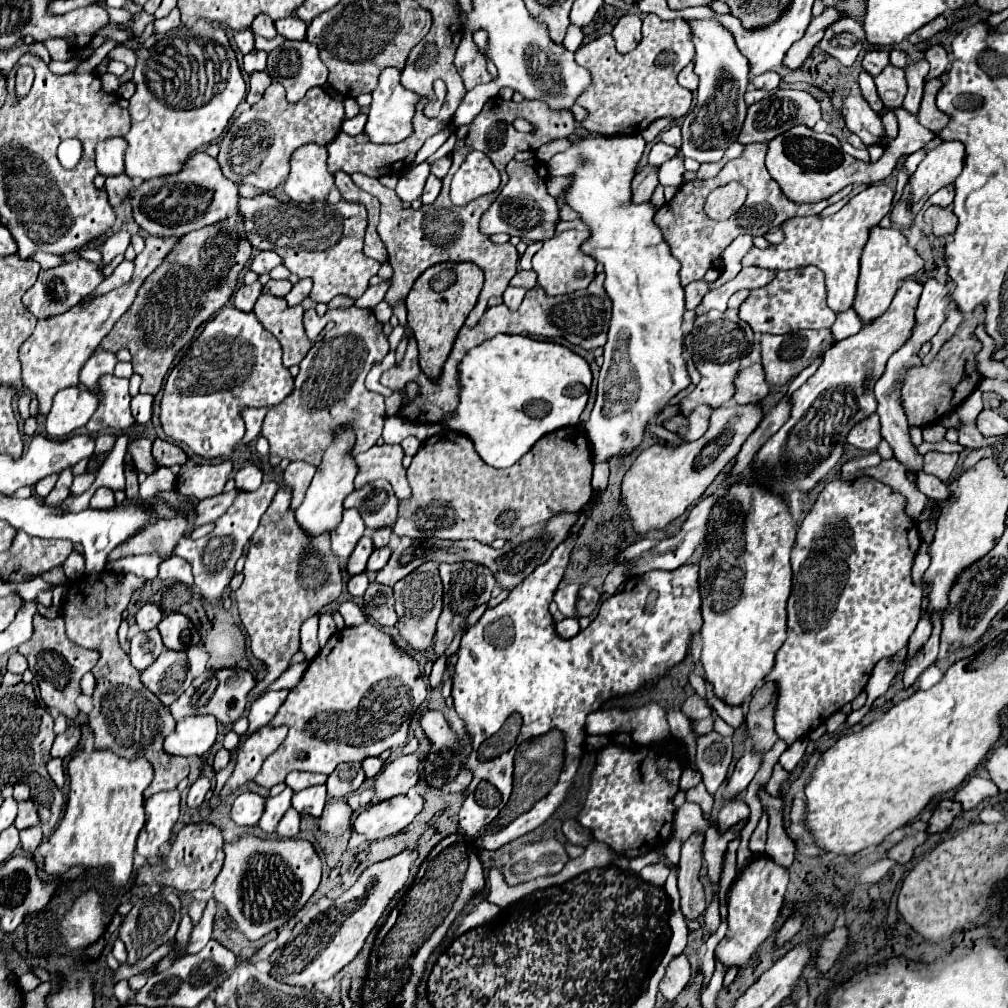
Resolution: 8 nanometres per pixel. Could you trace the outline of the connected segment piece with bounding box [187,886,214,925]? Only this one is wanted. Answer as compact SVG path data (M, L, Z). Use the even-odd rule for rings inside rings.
M213 886L208 888L206 890L206 893L202 892L202 899L198 897L196 901L192 901L192 903L188 905L188 914L194 925L198 923L198 921L201 919L204 907L206 906L208 899L213 897L213 890Z

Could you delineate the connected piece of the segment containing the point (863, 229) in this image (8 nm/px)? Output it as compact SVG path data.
M870 185L866 191L852 197L838 213L820 217L790 217L780 225L784 233L784 241L778 245L768 245L766 249L752 247L744 259L742 267L762 267L762 269L794 269L803 265L816 265L824 271L826 277L826 293L828 293L828 307L832 311L844 311L852 307L852 297L856 293L856 277L860 269L860 255L868 241L870 229L876 227L882 217L888 215L892 207L894 191L886 185Z

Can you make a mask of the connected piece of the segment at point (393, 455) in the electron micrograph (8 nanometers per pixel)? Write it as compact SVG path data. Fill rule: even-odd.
M374 445L366 453L356 455L358 461L358 475L354 485L360 489L368 481L384 479L392 485L398 499L408 497L408 481L406 481L406 469L402 467L404 451L400 445Z

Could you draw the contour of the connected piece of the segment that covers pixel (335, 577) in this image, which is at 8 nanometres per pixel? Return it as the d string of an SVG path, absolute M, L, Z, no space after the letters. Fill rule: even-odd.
M278 489L250 541L244 565L244 583L234 593L242 627L250 639L250 651L268 667L264 679L248 694L250 700L256 699L260 692L265 691L266 685L274 683L288 669L292 655L300 649L298 631L302 621L316 615L342 593L340 565L338 557L330 549L330 537L326 533L318 537L306 535L294 519L290 501L290 489Z

